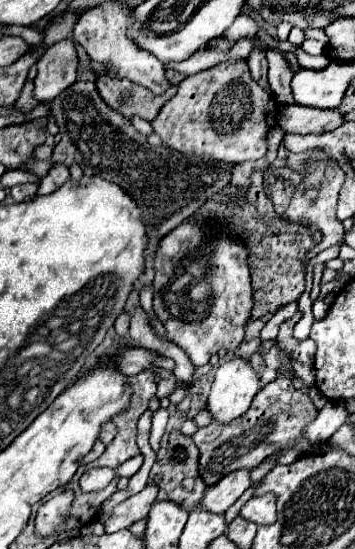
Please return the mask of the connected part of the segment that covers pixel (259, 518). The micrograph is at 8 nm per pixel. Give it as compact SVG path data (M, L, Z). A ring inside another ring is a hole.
M267 492L265 496L253 496L249 502L245 502L239 514L255 524L271 524L275 522L275 500L277 496L273 492Z

